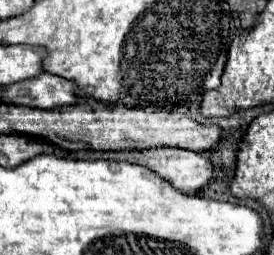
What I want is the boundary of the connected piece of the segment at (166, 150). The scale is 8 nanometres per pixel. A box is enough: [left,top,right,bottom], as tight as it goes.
[82,147,214,195]

